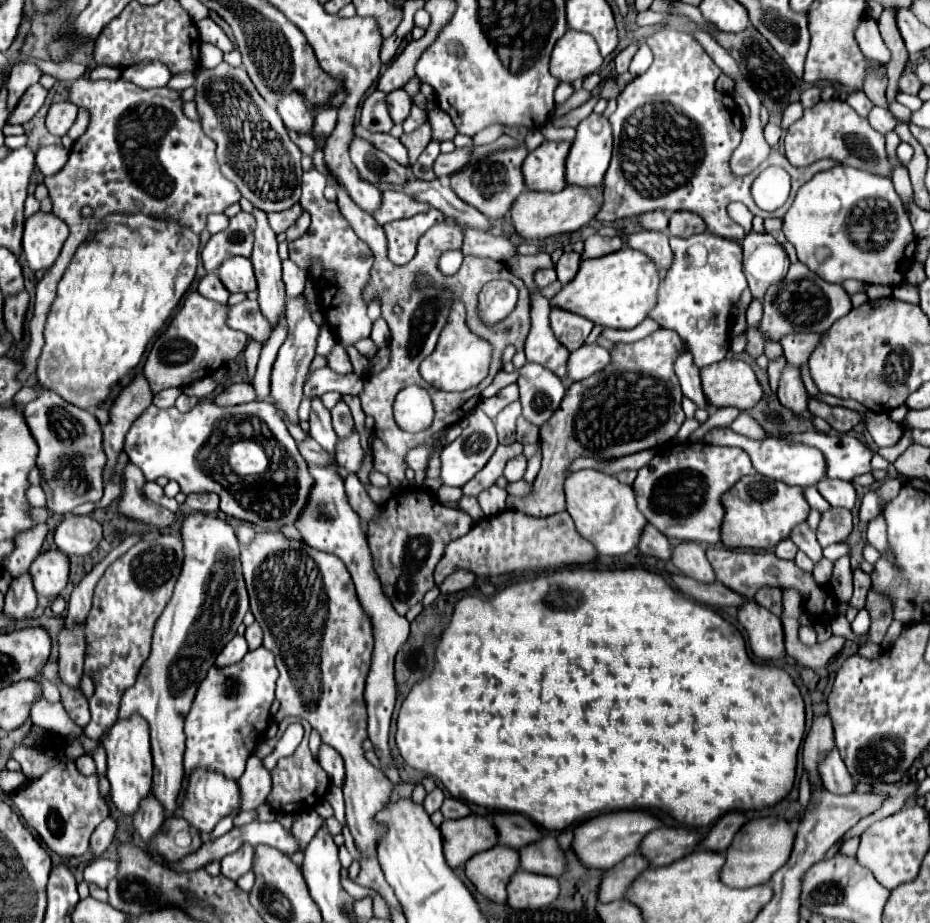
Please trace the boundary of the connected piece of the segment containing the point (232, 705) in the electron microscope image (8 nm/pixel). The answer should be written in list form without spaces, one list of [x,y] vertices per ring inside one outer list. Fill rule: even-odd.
[[[264,647],[248,651],[236,665],[208,669],[184,721],[186,775],[204,765],[222,771],[226,777],[240,779],[248,757],[256,751],[258,731],[262,739],[272,721],[270,705],[274,701],[276,679],[278,669],[274,665],[274,655]]]

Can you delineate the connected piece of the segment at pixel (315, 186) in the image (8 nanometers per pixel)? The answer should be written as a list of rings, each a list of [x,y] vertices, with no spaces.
[[[314,166],[311,170],[303,172],[300,205],[310,213],[312,223],[300,239],[296,239],[288,245],[290,245],[290,259],[296,265],[300,265],[302,269],[308,269],[312,259],[320,259],[324,269],[336,271],[334,289],[324,291],[322,299],[320,299],[320,303],[322,303],[320,311],[338,337],[336,347],[328,355],[328,367],[336,373],[352,373],[352,363],[346,357],[344,345],[354,345],[358,339],[370,337],[372,321],[366,313],[368,303],[364,299],[364,287],[370,281],[370,269],[372,269],[374,257],[372,257],[372,251],[368,249],[368,245],[362,239],[358,239],[358,235],[350,227],[350,223],[344,219],[344,215],[340,211],[334,211],[334,203],[330,203],[324,196],[324,189],[327,185],[326,176]]]

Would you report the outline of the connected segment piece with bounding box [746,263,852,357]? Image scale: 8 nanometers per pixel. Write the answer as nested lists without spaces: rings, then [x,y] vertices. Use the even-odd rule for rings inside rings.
[[[794,263],[790,265],[790,271],[784,281],[772,285],[768,289],[768,295],[764,297],[764,317],[760,323],[760,329],[748,327],[748,347],[746,351],[752,357],[758,357],[764,347],[762,333],[768,333],[772,339],[780,339],[784,333],[822,333],[830,329],[840,317],[844,317],[852,305],[848,293],[842,289],[842,285],[834,285],[812,273],[806,265]]]

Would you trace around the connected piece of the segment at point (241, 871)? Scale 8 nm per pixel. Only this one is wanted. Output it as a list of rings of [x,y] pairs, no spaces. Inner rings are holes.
[[[244,845],[244,849],[226,855],[220,865],[222,865],[222,875],[238,881],[242,875],[246,875],[252,869],[252,859],[254,859],[254,849],[250,845]]]

